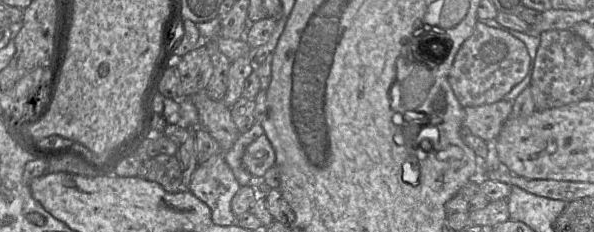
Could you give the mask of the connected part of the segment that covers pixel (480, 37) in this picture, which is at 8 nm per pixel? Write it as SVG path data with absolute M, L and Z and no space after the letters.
M481 21L458 50L448 74L448 82L464 107L488 105L506 99L507 94L529 74L530 57L526 46L509 33Z

